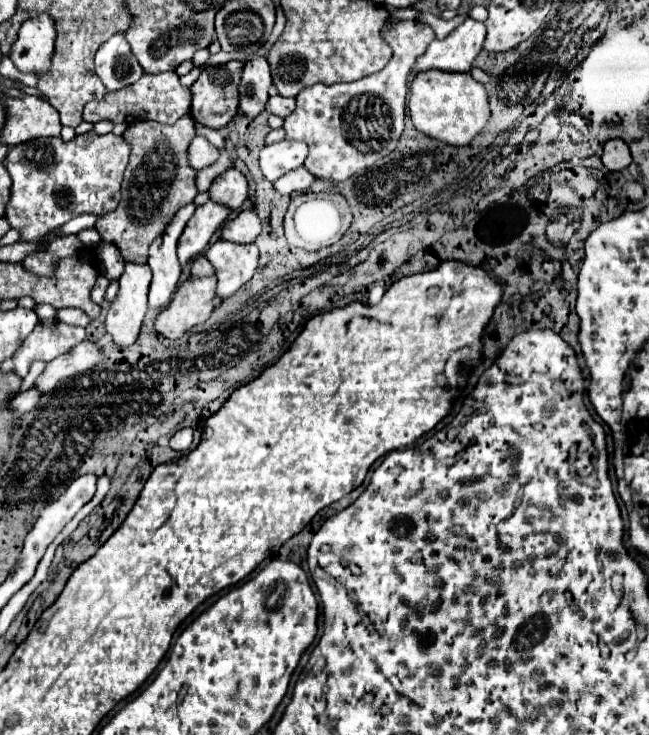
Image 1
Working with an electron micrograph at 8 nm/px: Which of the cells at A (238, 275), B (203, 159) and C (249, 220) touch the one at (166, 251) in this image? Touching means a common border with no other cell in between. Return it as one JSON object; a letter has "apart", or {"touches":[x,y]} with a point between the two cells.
{"A":"apart","B":"apart","C":"apart"}

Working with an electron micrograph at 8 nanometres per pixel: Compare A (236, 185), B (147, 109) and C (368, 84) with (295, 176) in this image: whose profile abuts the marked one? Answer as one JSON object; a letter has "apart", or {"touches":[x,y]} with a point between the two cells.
{"A":"apart","B":"apart","C":{"touches":[309,171]}}

